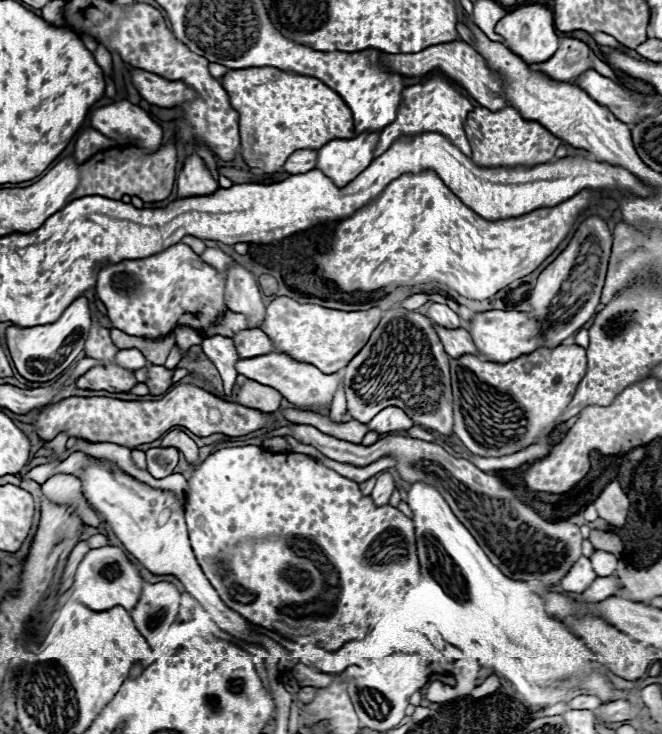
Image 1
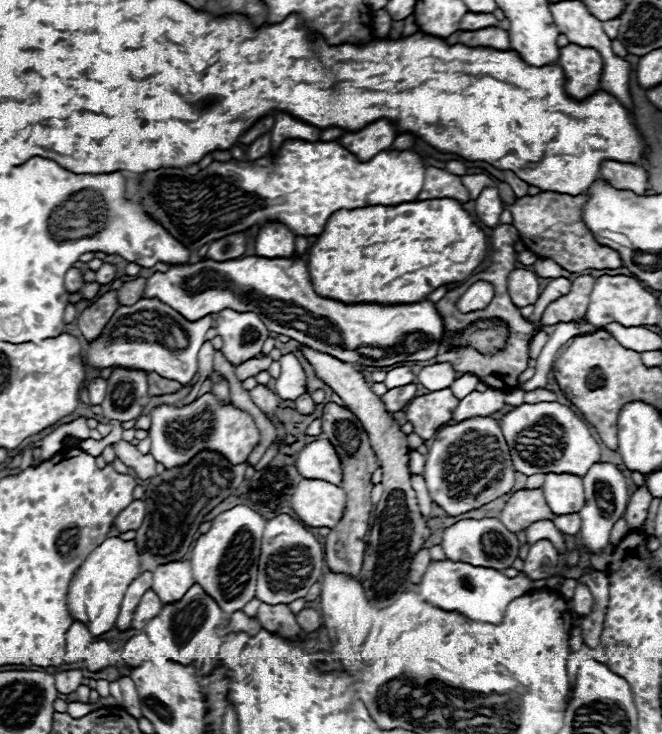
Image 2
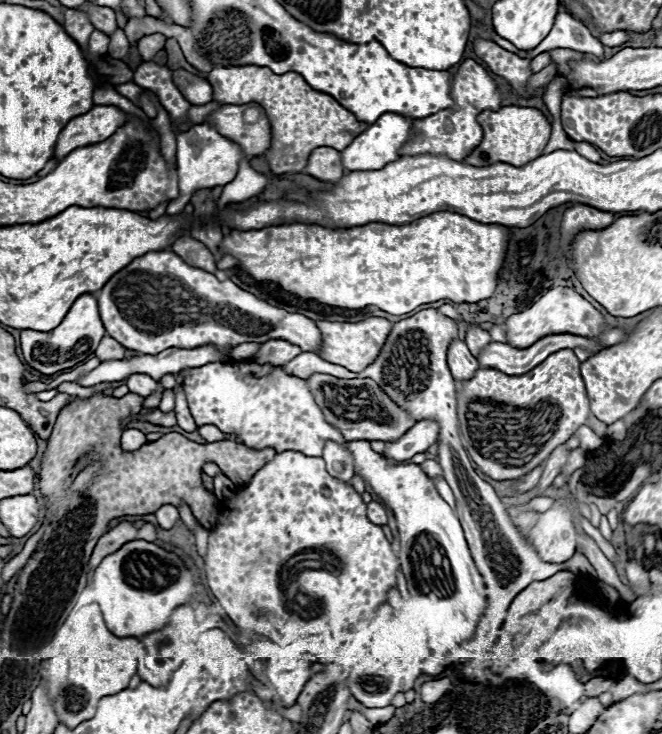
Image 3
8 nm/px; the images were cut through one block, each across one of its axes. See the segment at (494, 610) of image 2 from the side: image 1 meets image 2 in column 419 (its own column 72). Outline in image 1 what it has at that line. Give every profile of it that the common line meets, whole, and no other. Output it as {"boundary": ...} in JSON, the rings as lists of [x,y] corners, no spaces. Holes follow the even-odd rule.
{"boundary":[[[102,546],[102,548],[94,548],[90,550],[82,564],[76,570],[76,580],[72,584],[72,596],[76,596],[76,600],[80,600],[84,606],[102,612],[102,610],[110,610],[116,606],[126,608],[128,612],[136,606],[138,598],[140,598],[140,590],[142,590],[142,576],[140,576],[140,566],[136,562],[132,562],[124,550],[116,548],[116,546]]]}

